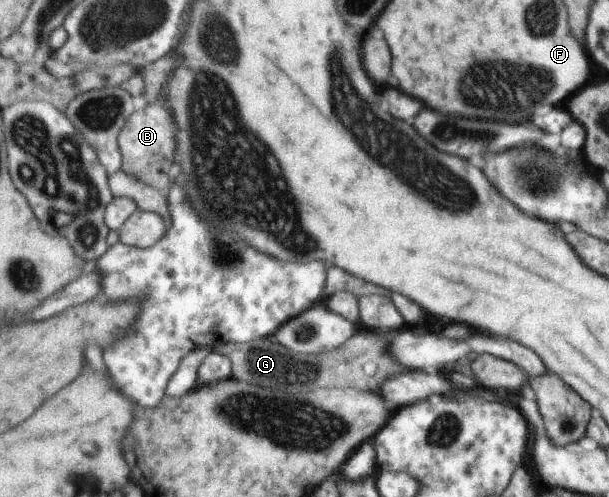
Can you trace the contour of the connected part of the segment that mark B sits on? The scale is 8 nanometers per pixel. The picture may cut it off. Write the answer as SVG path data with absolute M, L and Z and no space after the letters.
M150 102L144 109L135 111L128 117L120 131L118 146L123 156L123 170L130 176L137 176L145 185L158 189L167 196L172 190L170 169L175 156L176 127L172 121L171 112L160 102Z

